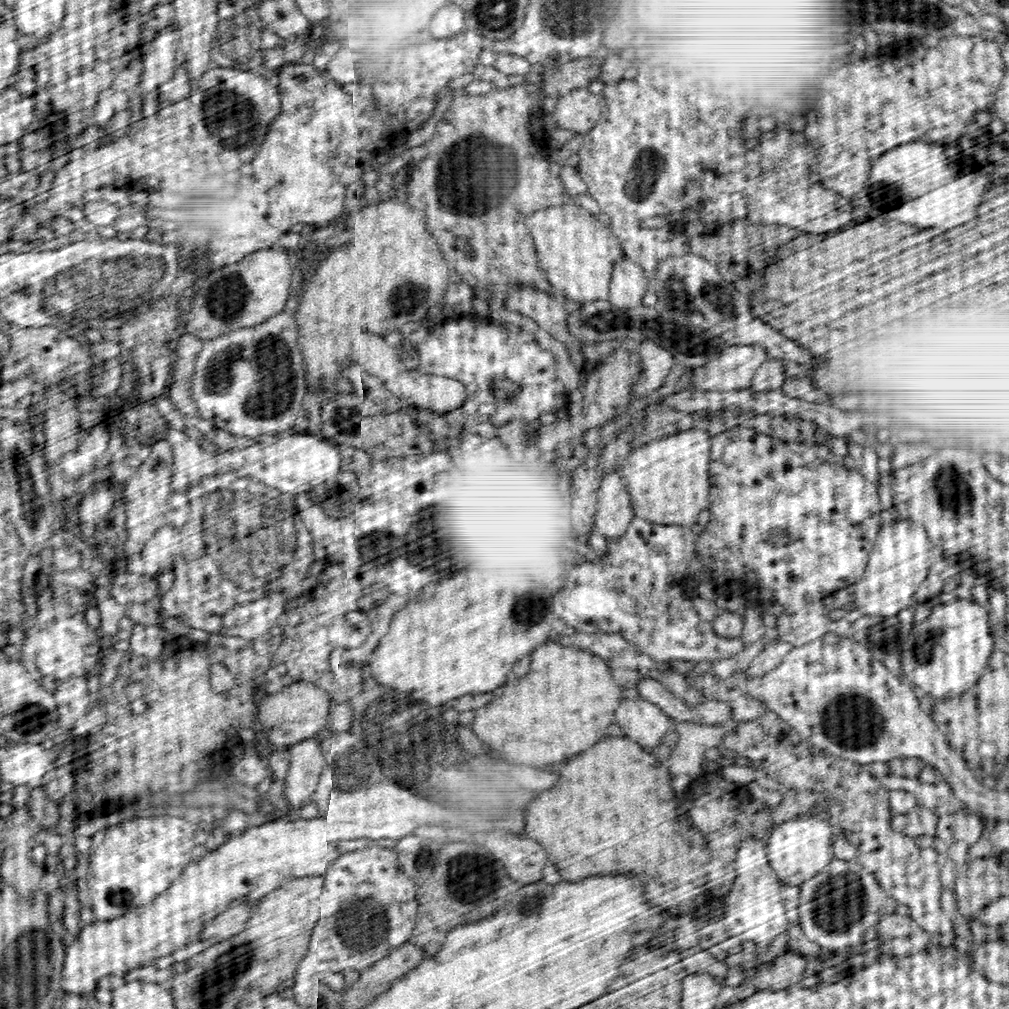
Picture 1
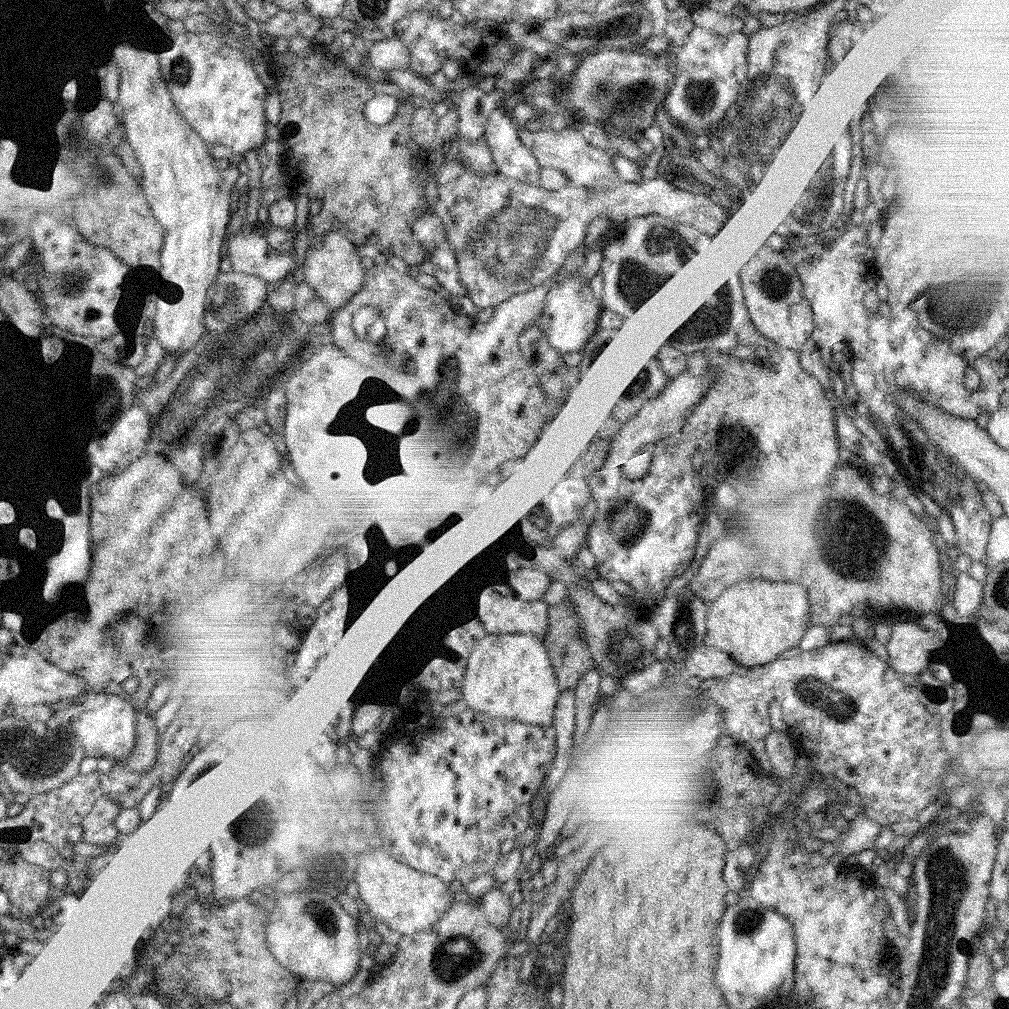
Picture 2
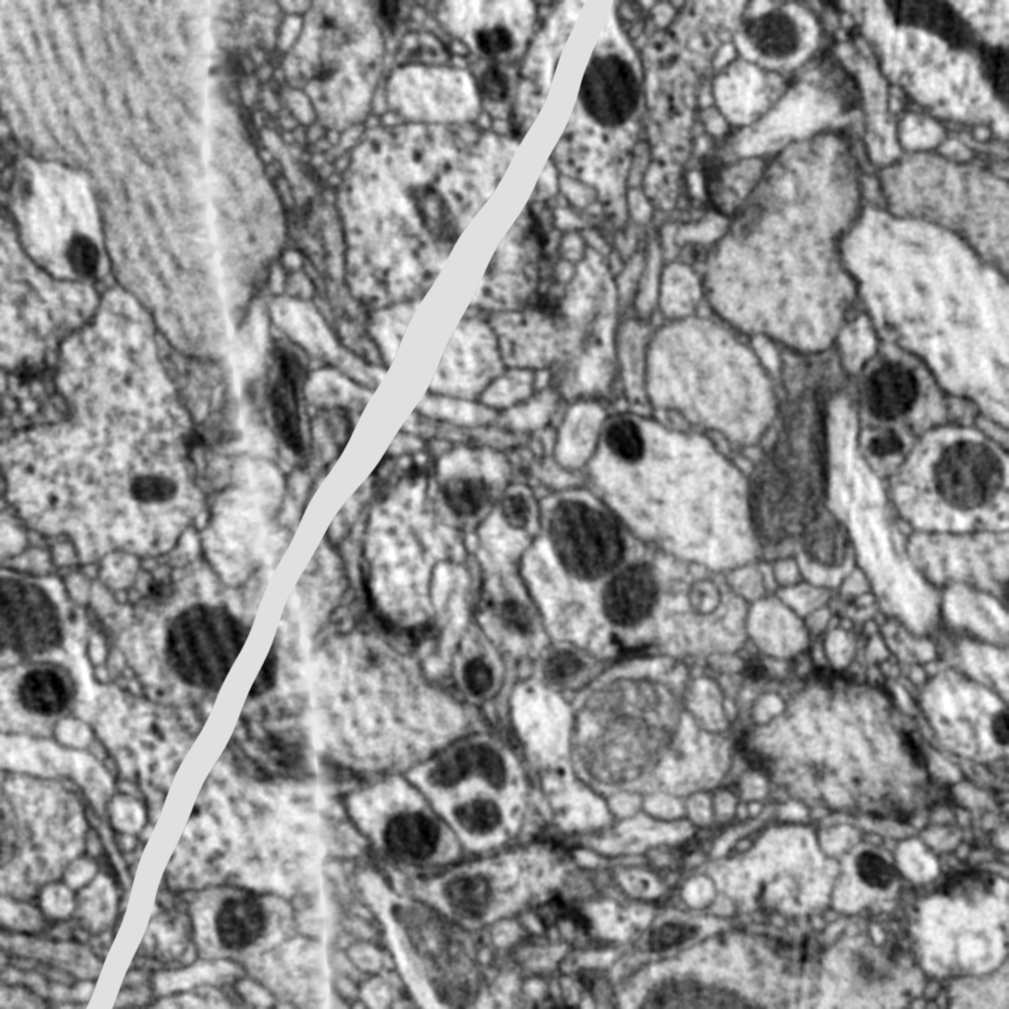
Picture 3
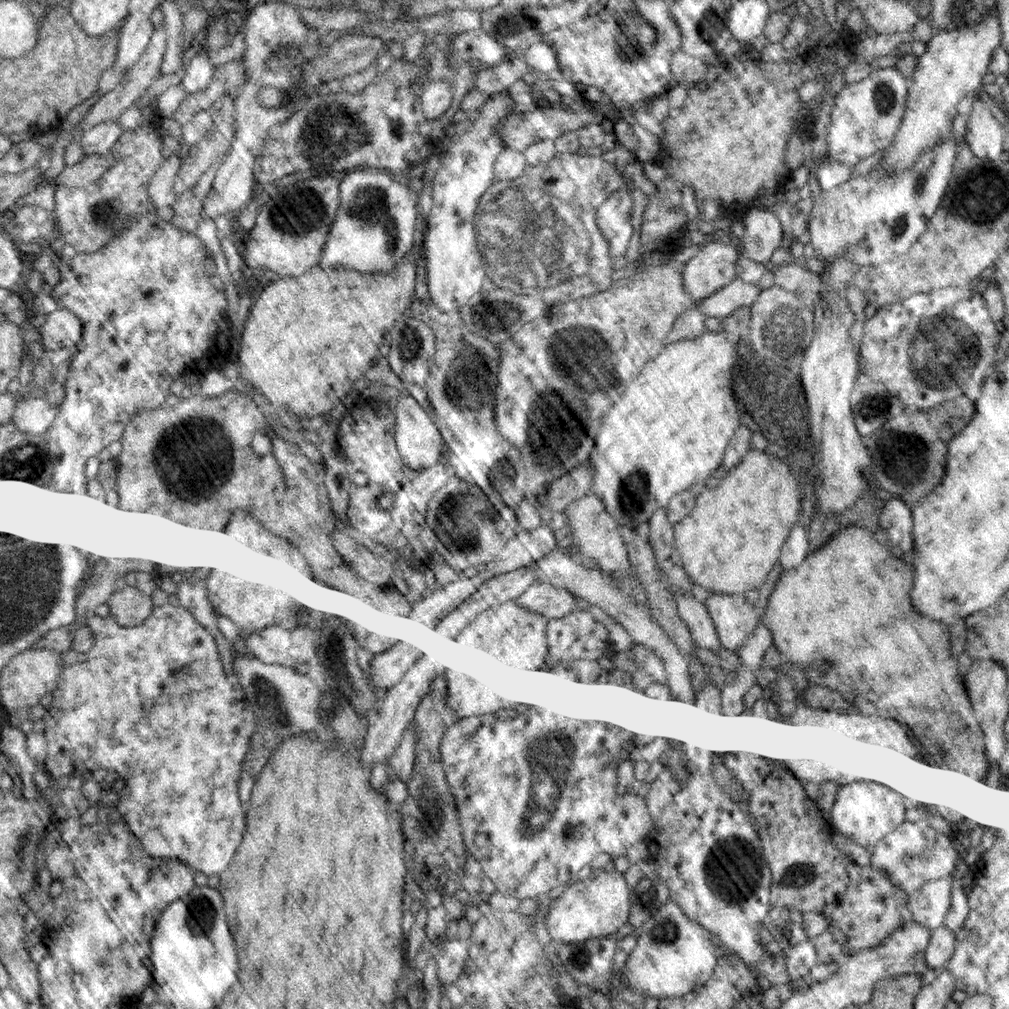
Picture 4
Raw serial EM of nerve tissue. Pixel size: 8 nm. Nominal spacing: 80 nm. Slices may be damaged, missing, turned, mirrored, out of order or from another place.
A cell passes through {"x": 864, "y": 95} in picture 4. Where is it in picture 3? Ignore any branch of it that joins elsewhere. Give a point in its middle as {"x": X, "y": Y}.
{"x": 970, "y": 721}

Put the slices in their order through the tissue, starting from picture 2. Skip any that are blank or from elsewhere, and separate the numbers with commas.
2, 1, 3, 4

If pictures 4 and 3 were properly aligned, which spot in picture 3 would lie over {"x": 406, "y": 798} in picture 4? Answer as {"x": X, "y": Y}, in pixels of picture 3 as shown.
{"x": 303, "y": 259}

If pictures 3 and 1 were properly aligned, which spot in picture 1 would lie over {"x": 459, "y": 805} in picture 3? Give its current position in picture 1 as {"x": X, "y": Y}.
{"x": 238, "y": 359}

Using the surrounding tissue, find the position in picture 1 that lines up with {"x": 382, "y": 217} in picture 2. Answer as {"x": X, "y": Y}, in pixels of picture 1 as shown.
{"x": 239, "y": 669}

